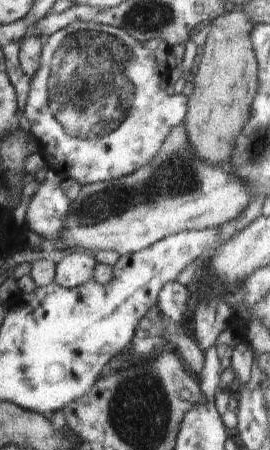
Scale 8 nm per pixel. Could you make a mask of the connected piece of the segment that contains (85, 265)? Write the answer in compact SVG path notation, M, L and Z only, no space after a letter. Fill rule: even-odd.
M77 249L55 264L55 282L66 288L74 288L93 278L97 260L84 250Z

